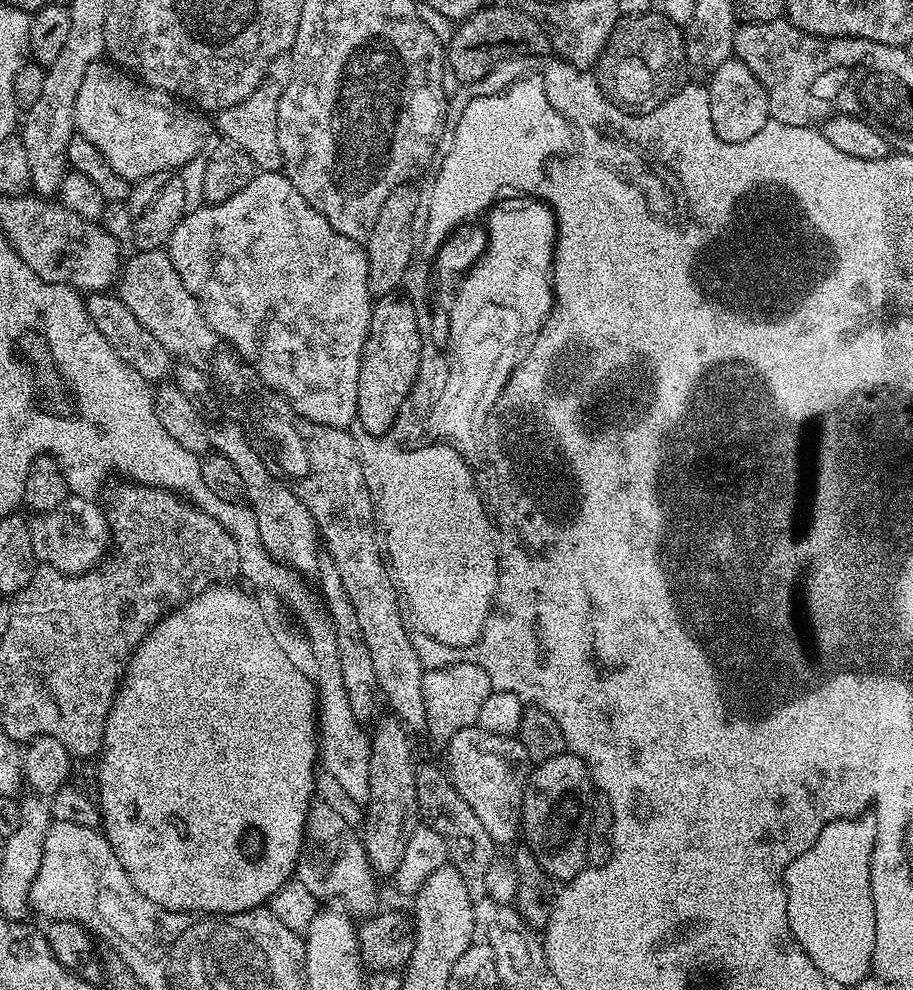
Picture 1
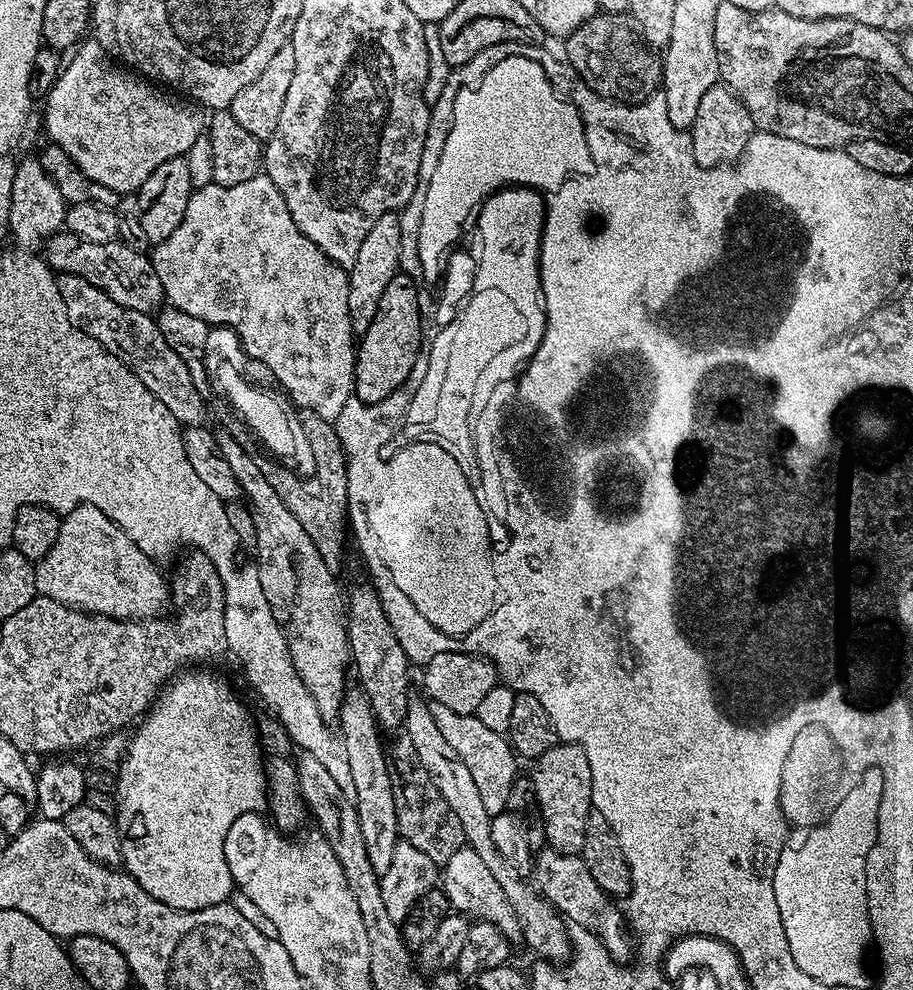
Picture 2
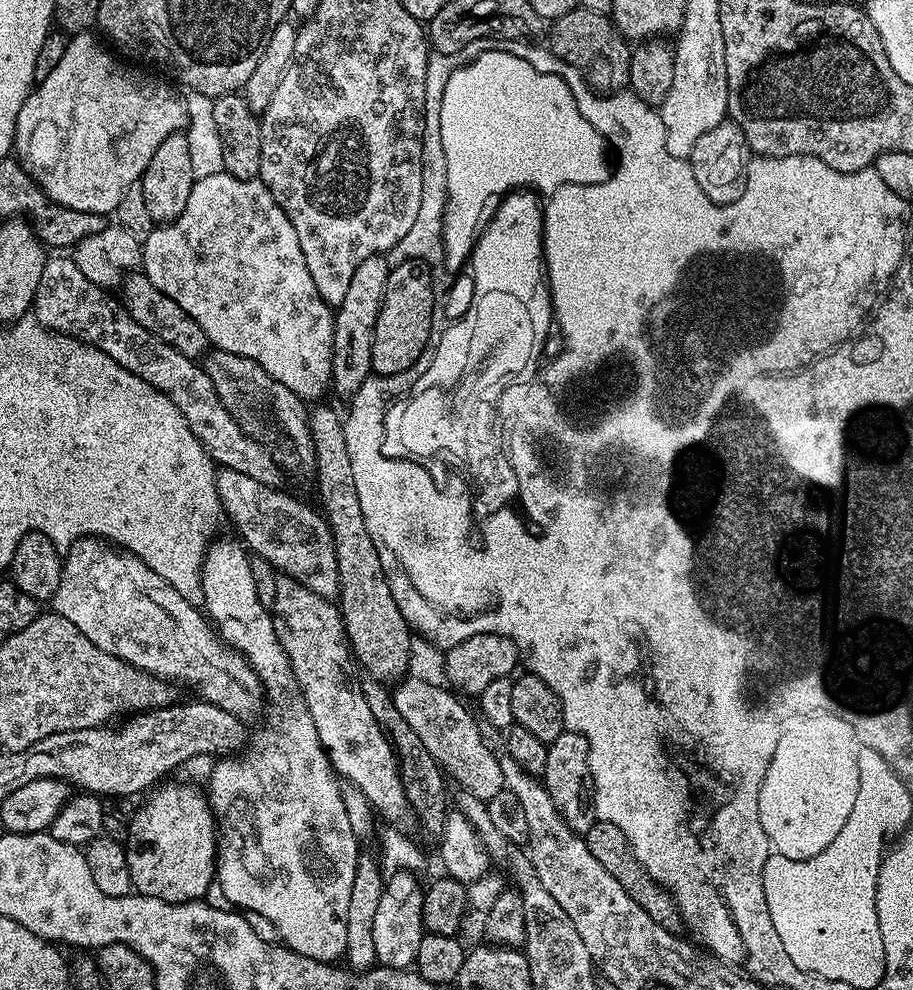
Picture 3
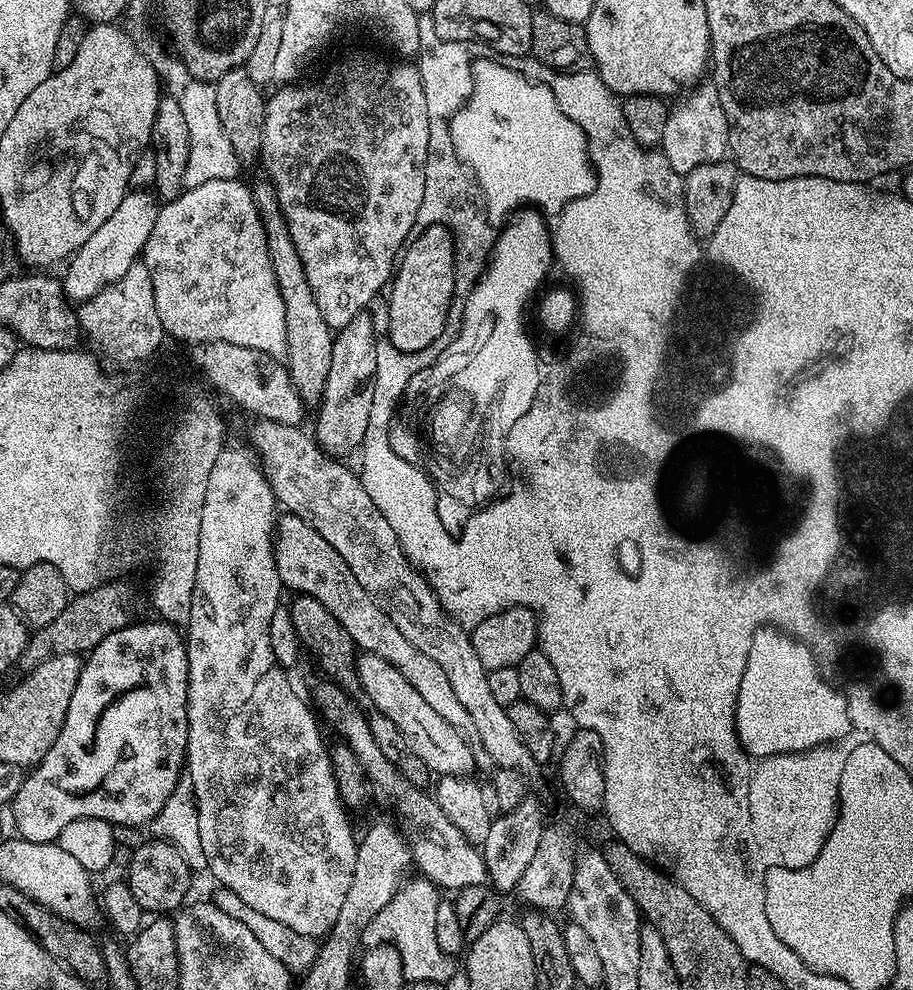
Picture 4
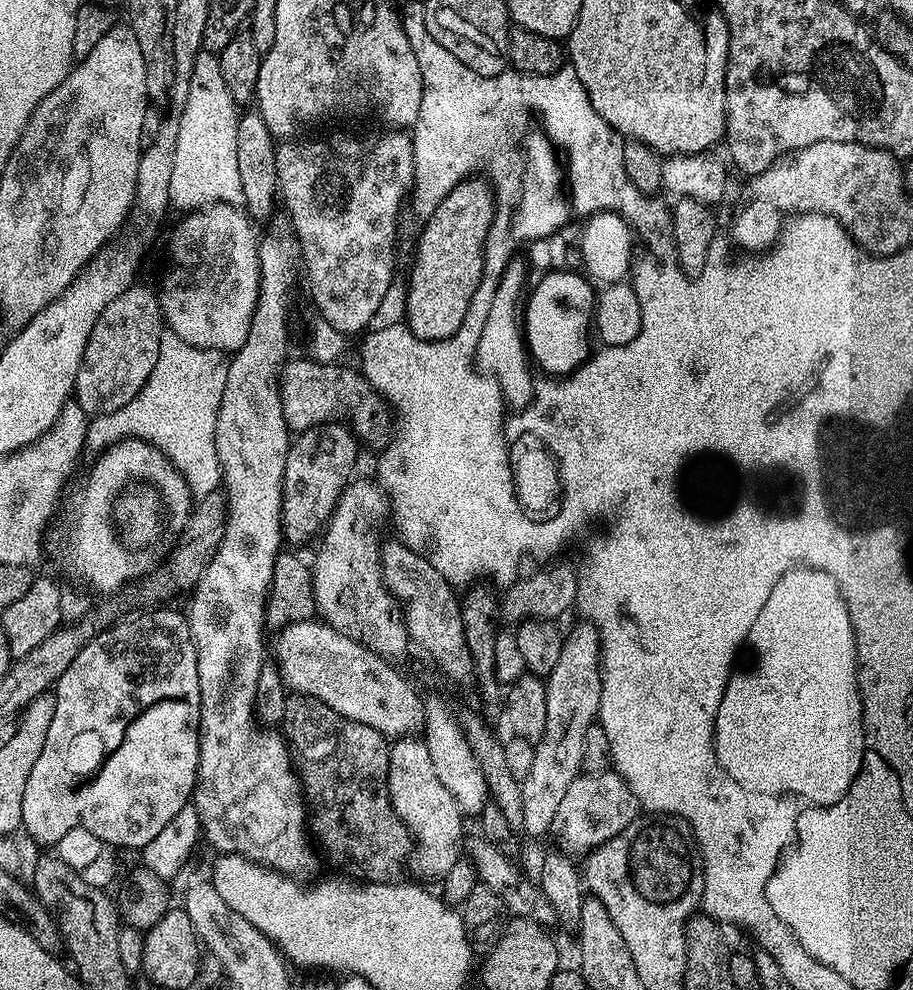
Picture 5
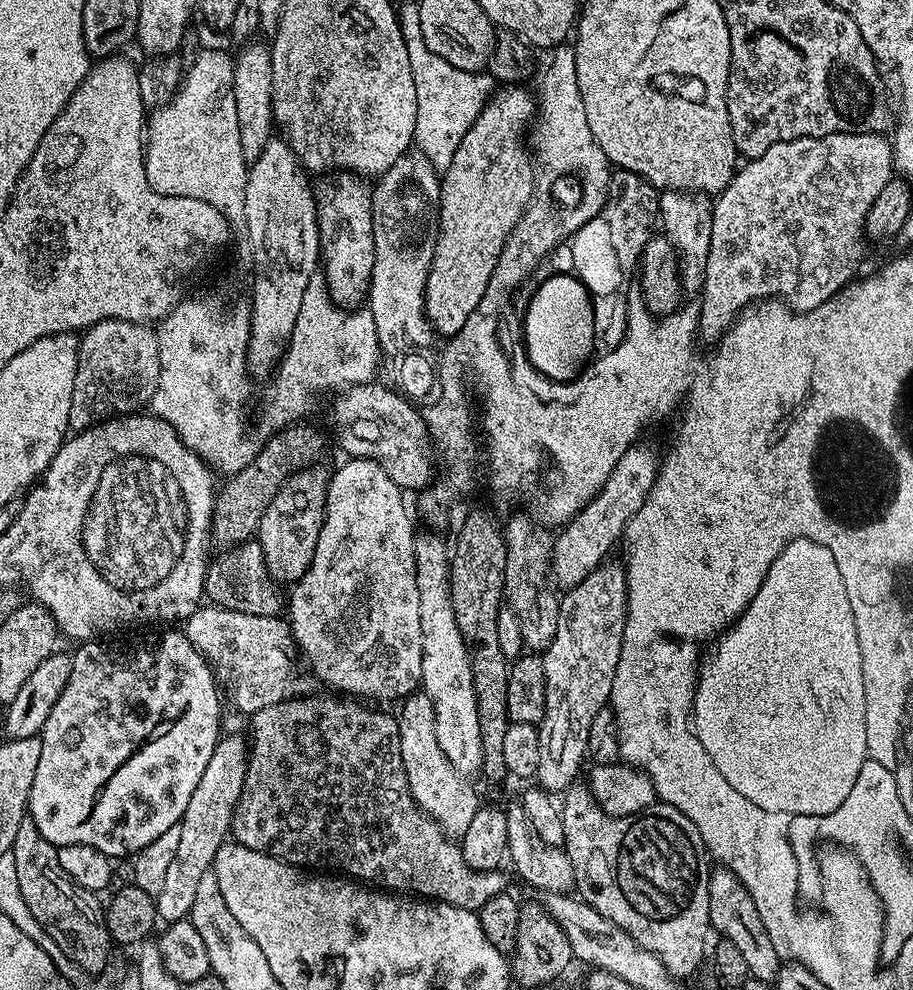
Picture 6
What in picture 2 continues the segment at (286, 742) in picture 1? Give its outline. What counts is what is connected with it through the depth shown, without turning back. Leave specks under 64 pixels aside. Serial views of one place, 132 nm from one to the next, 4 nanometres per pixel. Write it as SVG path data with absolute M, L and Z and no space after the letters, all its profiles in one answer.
M188 672L177 674L169 679L167 685L160 690L160 695L152 701L151 708L135 725L136 733L127 741L124 755L118 765L120 773L116 776L116 810L114 817L121 840L121 858L123 871L135 878L138 886L150 894L150 898L158 898L171 908L193 912L210 906L225 903L234 891L234 878L223 857L223 838L230 824L239 815L247 812L263 813L268 803L268 778L266 775L265 757L260 757L260 740L256 737L256 728L252 725L252 716L248 708L236 697L236 692L220 676L212 672Z

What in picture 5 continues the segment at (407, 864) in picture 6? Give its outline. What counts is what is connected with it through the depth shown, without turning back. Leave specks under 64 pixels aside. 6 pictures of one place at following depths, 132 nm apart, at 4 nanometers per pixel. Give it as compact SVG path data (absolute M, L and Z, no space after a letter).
M292 694L285 702L282 735L288 741L296 774L304 789L307 807L310 809L310 832L319 851L328 855L332 864L345 868L345 873L364 882L396 882L400 871L409 863L414 841L407 826L392 809L388 793L389 737L374 726L354 722L338 714L326 702L313 696Z

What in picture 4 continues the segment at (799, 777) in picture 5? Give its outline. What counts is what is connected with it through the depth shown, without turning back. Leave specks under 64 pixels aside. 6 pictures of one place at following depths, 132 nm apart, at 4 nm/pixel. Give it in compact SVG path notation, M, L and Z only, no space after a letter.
M760 632L740 692L740 726L744 742L754 752L804 748L844 732L846 710L842 698L820 682L810 664L810 656L802 646L796 646L774 632Z

